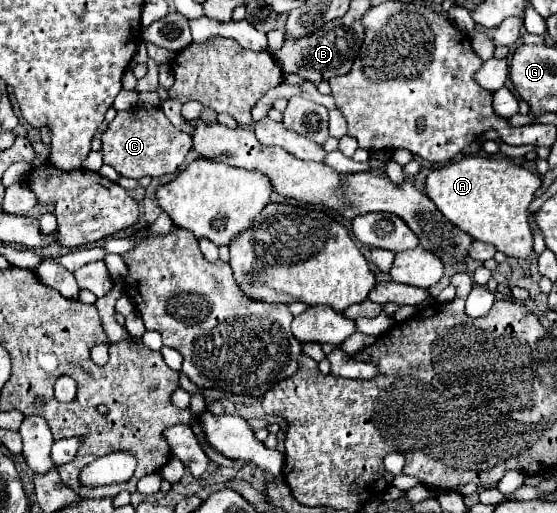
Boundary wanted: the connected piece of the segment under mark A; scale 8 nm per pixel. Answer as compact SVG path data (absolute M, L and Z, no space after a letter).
M463 158L459 162L453 162L449 166L443 166L439 170L433 170L427 176L427 186L425 192L427 196L435 202L435 206L439 208L439 212L443 212L443 216L453 222L459 230L467 232L473 240L481 240L487 244L493 244L499 252L503 252L505 256L513 256L513 258L529 258L529 254L533 252L533 236L527 224L527 208L535 196L535 190L541 186L541 178L529 170L525 170L523 166L513 164L511 158Z

